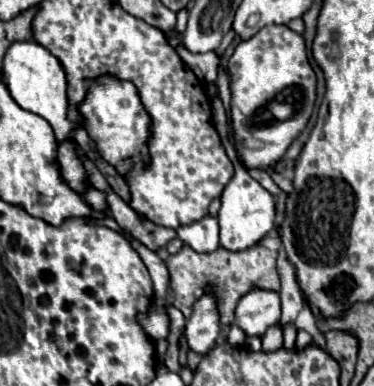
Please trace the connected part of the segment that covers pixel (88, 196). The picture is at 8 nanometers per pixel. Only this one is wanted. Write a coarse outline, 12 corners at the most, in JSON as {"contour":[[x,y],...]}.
{"contour":[[96,188],[86,190],[84,200],[96,210],[106,210],[106,198]]}

